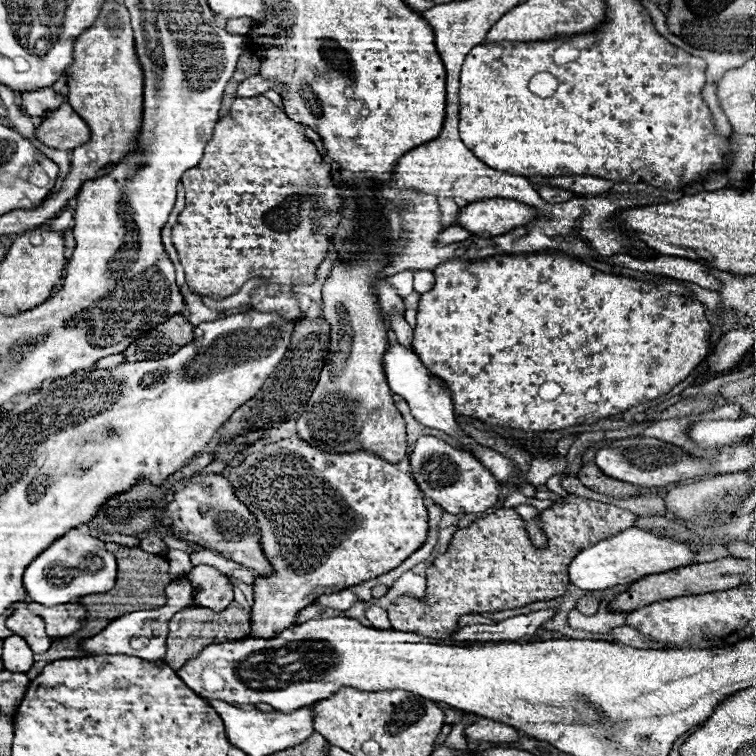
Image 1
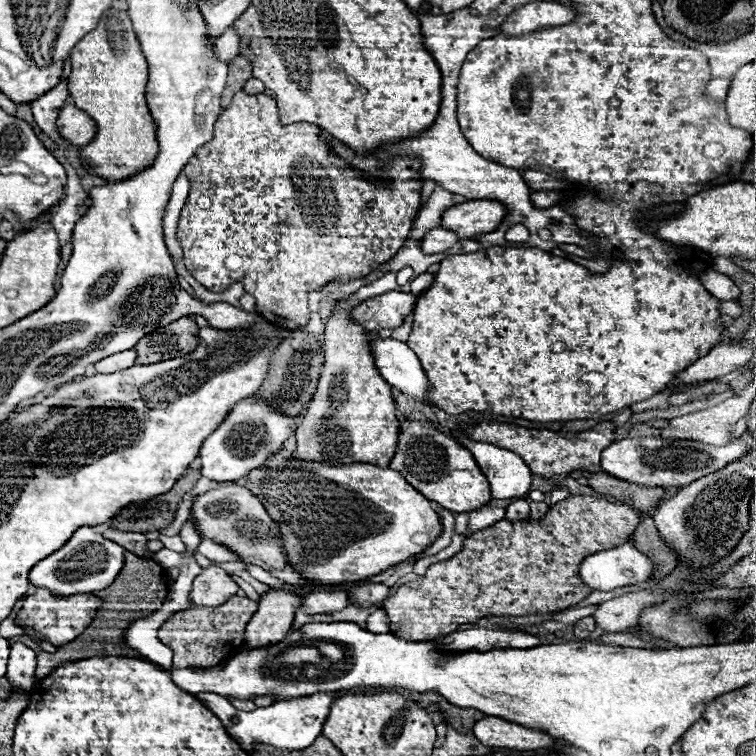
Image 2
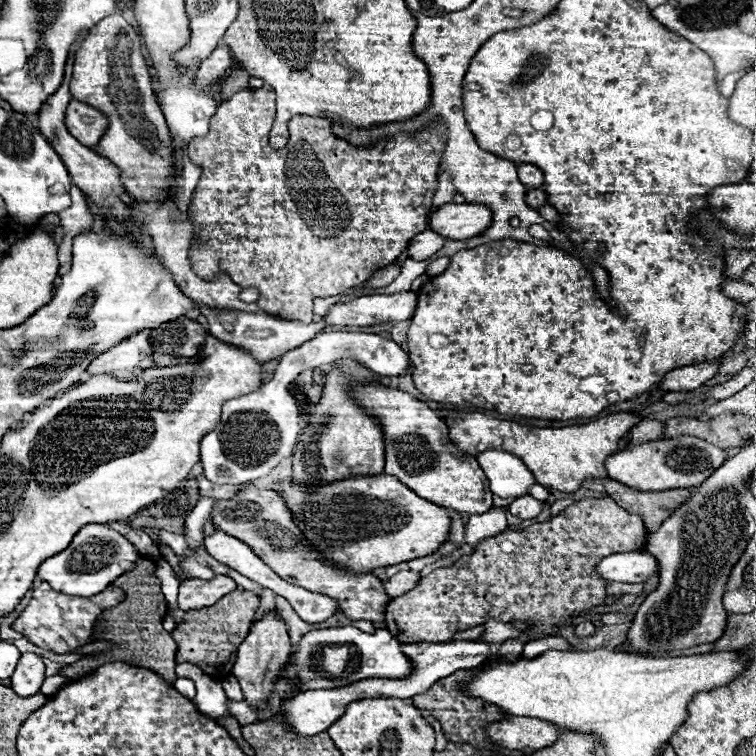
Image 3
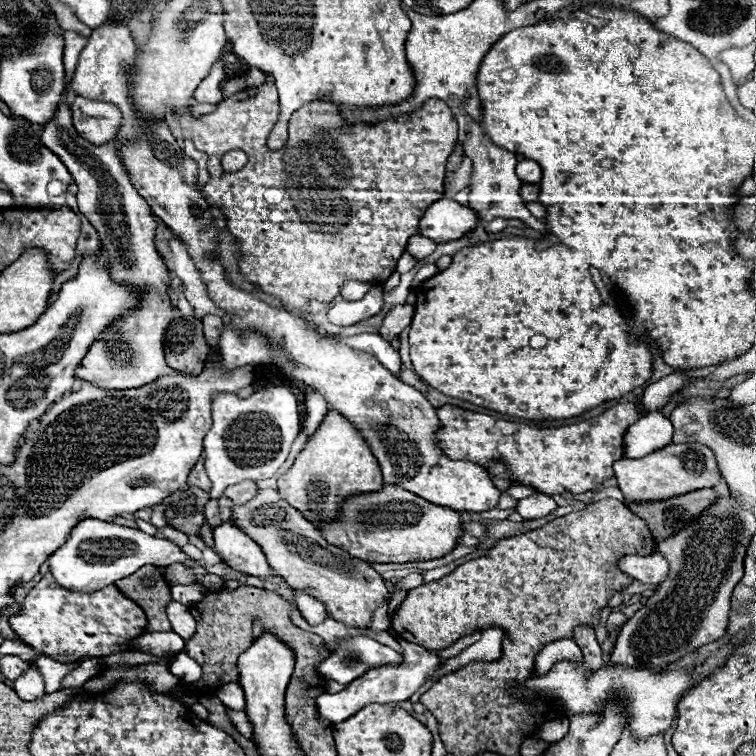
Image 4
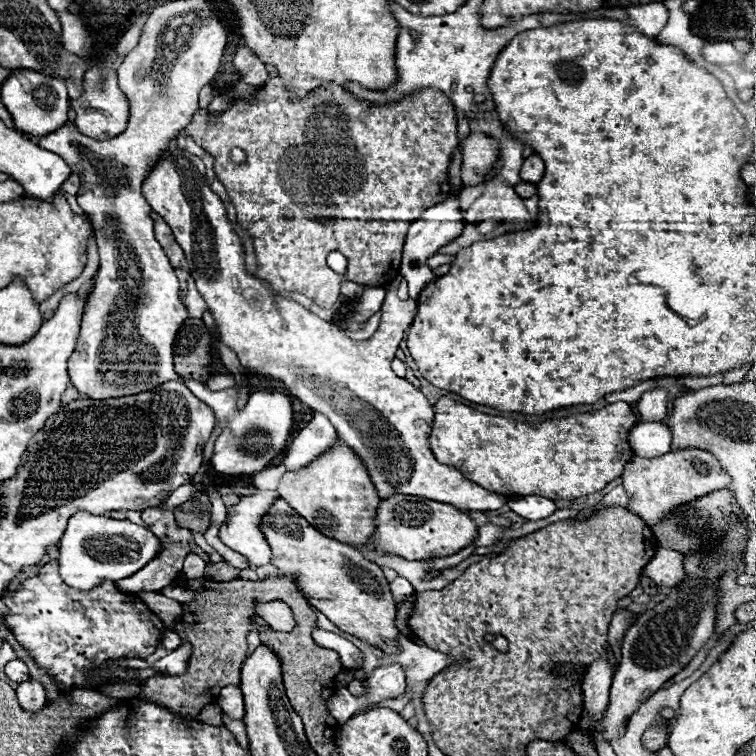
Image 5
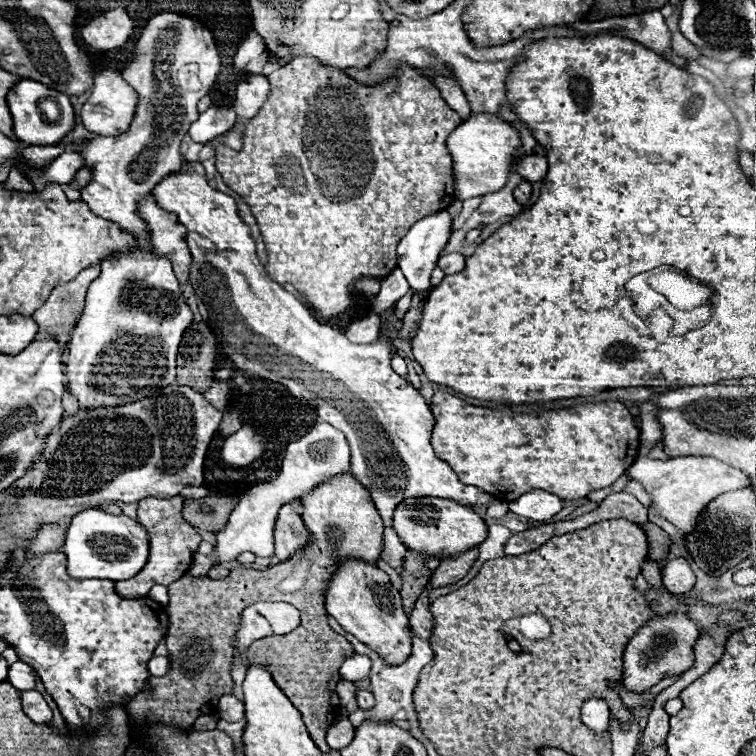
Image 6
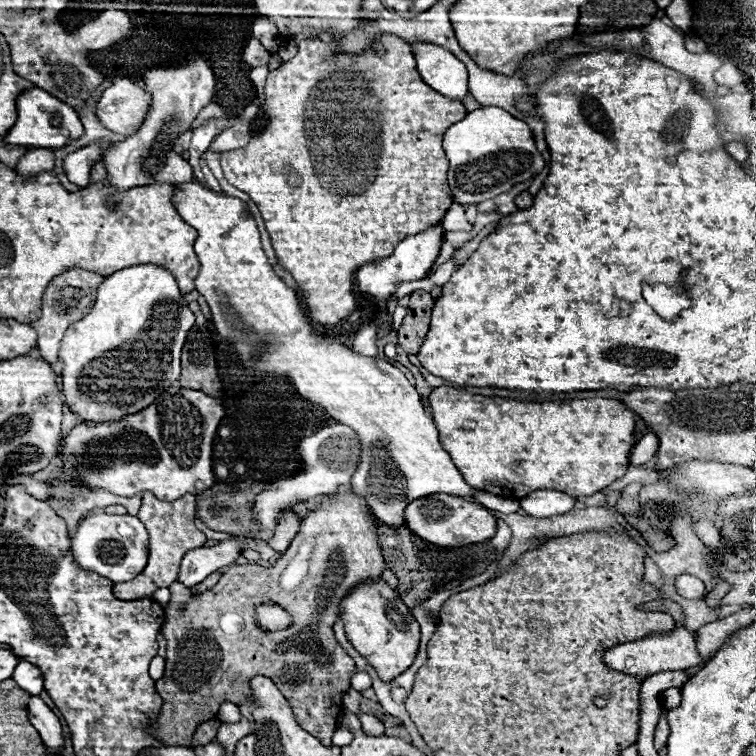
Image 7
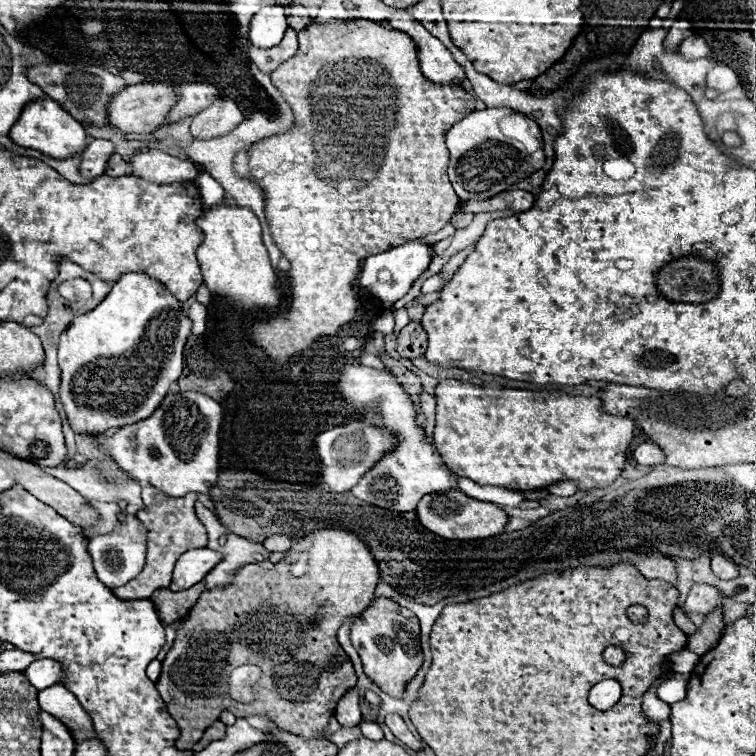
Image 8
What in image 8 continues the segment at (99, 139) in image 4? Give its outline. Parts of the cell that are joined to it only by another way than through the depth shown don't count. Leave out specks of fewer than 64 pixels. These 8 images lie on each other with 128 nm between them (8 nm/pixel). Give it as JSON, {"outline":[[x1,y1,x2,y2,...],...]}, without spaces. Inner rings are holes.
{"outline":[[168,82,130,84,110,98,110,102,108,102,108,122,110,122,110,126,114,126,114,128,118,128,126,134,150,134,164,124,170,108,176,102,178,102,178,96,172,92,172,86]]}

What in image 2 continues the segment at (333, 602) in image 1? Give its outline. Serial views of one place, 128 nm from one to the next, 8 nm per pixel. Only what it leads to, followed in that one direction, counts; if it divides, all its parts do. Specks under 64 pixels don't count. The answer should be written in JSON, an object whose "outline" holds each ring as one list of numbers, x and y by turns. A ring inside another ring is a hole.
{"outline":[[322,590,322,592,306,592,302,596,304,596,302,608,308,614,332,614,332,612,340,612,348,606,346,592]]}

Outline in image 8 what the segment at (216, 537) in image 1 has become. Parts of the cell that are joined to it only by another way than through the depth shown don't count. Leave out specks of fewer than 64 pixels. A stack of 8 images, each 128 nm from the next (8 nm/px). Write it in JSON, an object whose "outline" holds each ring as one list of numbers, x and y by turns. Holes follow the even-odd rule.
{"outline":[[274,534,274,536,268,536,264,542,262,542,270,552,286,552,290,548,290,538,284,536,284,534],[382,596,356,616,350,630,350,640,362,658,364,672,368,674,368,678,372,678,386,694,402,698,406,682,422,666,418,618,410,610,398,606,394,600]]}

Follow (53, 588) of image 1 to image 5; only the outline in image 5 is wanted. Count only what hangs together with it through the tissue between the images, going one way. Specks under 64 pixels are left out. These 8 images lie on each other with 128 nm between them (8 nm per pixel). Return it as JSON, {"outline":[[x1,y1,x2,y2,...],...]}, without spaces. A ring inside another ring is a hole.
{"outline":[[78,512,68,520,68,528,60,540,58,566,62,580,78,590,92,590,102,582,118,582,136,574,146,562,154,560,162,550,162,542,144,526,128,520,114,520,106,516,94,516,90,512],[188,554,184,558,184,576,194,580,194,578,202,578,204,576,204,568,206,568,206,562,196,556,196,554]]}

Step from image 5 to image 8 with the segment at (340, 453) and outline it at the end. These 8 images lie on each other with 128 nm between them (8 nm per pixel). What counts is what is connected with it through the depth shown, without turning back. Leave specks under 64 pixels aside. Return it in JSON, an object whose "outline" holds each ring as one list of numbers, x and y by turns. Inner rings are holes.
{"outline":[[330,526,302,536,272,570,264,570,260,564,246,564,238,568,232,578,234,580,226,586,202,592,190,614,176,622,176,640,162,662,164,670,156,682,156,688,166,702,168,714,180,726,176,748,192,750,204,730,216,722,225,710,232,710,238,718,260,714,292,734,304,738,324,738,324,730,328,728,336,702,350,688,354,688,358,680,348,654,336,640,336,630,348,616,360,614,374,600,374,588,380,580,374,556,354,532],[244,664,254,664,262,670,262,678,254,688,256,700,250,704,236,702,228,696,226,680,234,668]]}

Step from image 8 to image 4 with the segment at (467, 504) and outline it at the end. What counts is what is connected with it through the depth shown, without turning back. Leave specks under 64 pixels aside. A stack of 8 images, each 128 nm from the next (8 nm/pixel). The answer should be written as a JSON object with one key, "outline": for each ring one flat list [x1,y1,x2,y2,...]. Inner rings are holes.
{"outline":[[390,484,382,486,378,492,348,496,340,506,338,516,330,522,318,522,316,528,326,542,334,542,334,546,342,546,342,550,372,564,404,564,442,558,464,534,458,512,430,504,412,492]]}

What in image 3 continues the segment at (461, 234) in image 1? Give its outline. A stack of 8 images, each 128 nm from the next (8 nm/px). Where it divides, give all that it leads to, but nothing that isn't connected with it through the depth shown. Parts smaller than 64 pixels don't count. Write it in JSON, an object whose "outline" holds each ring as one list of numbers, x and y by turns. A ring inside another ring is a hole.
{"outline":[[424,230,408,244,408,256,414,260,424,260,436,254,444,244,446,240,440,234,436,234,434,230]]}

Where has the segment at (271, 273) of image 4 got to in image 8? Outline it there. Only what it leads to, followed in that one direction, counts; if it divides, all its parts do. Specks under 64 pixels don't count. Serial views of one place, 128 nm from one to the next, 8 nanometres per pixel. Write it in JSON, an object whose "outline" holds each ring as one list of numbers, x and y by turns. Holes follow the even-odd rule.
{"outline":[[352,20,352,22,310,24,310,26,306,26,304,30,298,32,298,52,296,52,296,56,292,56,290,60,282,62,274,72,270,72,270,78,272,78,272,84,280,90,282,98,290,104,290,108,292,108,292,112,294,112,294,126,292,126,288,132,284,132,284,134,264,138,262,142,250,146,250,150,238,150,238,154,234,156,234,172,236,172,238,176,248,178,248,180,256,182,258,186,262,186,262,190,264,190,264,198,266,198,266,220,268,220,268,226,270,226,270,234,274,234,274,242,278,242,280,252,282,252,282,254,290,260,290,264,292,264,292,270,290,270,290,274,288,274,288,276,290,276,290,304,288,304,288,310,282,312,282,314,278,314,278,318,266,318,266,316,262,314,260,318,256,318,254,328,252,328,252,338,254,338,254,342,256,342,256,344,258,344,258,346,260,346,260,348,262,348,262,350,264,350,264,352,266,352,276,364,284,364,284,362,288,362,290,356,296,356,296,354,304,352,306,348,310,348,312,342,314,342,316,338,320,338,320,336,334,336,344,324,348,324,348,322,356,316,358,310,358,298,353,284,356,278,358,278,358,272,360,272,360,266,362,266,364,258,368,258,370,254,380,254,382,250,390,250,390,248,394,248,394,246,400,246,402,242,416,240,416,238,424,238,426,234,434,234,434,232,442,230,444,224,448,224,450,218,458,212,458,208,460,208,462,202,458,200,458,196,456,196,456,192,454,192,454,188,452,188,452,184,450,184,450,180,448,180,448,176,446,176,446,168,448,168,448,152,446,152,446,144,444,144,444,134,446,134,446,130,450,130,450,126,454,126,454,122,460,122,466,114,474,112,476,108,474,108,474,96,472,96,472,94,466,94,462,86,438,86,438,84,430,82,428,78,424,78,424,74,422,74,422,70,420,70,418,56,416,56,416,44,410,40,410,36,406,36,406,34,400,32,400,30,388,28,386,24,378,24,378,22,370,22,370,20]]}

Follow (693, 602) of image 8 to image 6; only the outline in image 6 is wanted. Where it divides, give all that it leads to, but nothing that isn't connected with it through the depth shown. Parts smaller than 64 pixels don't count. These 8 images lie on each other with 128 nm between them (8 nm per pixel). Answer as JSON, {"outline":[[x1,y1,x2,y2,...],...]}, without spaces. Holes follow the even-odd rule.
{"outline":[[674,558,662,568,662,582,670,594,684,594,694,588,696,576,686,558]]}

